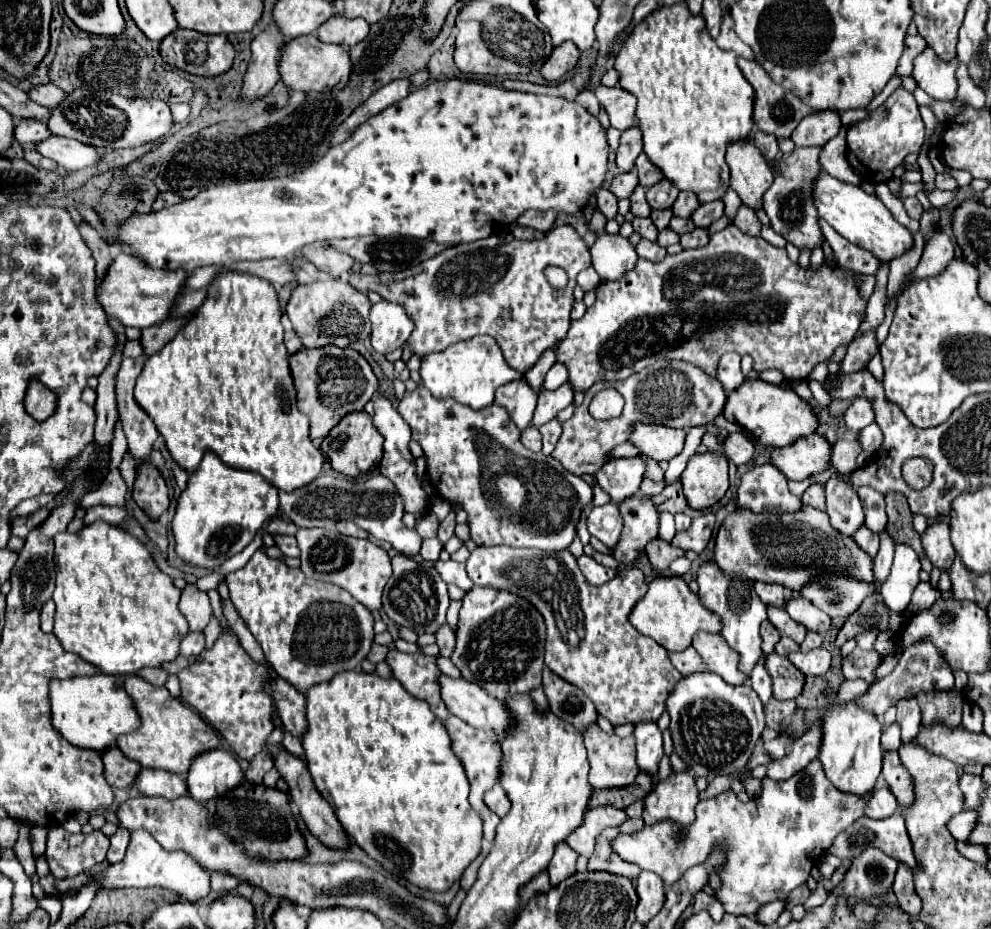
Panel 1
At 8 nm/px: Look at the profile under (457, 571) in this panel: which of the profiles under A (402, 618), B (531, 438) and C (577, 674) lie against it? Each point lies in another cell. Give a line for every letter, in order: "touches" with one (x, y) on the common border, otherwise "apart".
A: touches (438, 574)
B: apart
C: touches (468, 575)

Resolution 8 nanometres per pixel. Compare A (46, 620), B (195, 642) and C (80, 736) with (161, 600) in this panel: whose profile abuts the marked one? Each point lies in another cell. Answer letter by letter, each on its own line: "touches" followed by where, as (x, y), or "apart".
A: touches (54, 614)
B: touches (180, 641)
C: touches (112, 674)

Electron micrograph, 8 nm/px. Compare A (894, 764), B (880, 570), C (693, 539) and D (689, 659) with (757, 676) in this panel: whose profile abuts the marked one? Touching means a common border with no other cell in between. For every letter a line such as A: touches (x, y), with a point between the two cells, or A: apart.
A: apart
B: apart
C: apart
D: apart

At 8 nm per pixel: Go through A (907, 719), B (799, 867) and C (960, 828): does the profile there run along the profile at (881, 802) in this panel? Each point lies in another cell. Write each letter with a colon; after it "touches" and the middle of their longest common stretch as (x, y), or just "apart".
A: apart
B: touches (866, 805)
C: apart

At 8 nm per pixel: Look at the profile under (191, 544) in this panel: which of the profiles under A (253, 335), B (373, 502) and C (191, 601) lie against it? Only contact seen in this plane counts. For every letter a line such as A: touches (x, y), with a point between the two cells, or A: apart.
A: touches (234, 467)
B: touches (279, 503)
C: apart

